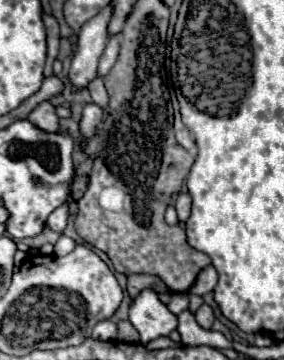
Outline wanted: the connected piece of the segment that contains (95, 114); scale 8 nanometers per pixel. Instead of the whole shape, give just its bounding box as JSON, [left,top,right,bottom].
[80,103,102,139]

